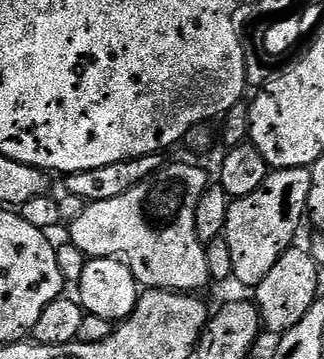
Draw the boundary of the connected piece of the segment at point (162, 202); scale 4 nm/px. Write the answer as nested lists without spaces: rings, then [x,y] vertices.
[[[175,162],[164,165],[154,178],[129,188],[114,200],[101,200],[82,207],[83,211],[71,222],[70,245],[81,248],[88,259],[122,258],[140,287],[153,290],[178,290],[199,292],[206,282],[212,281],[207,263],[205,244],[197,236],[197,206],[205,196],[209,185],[207,174],[191,162]]]

